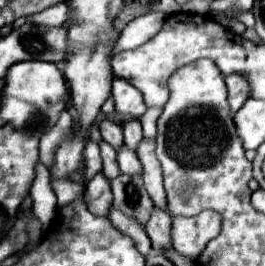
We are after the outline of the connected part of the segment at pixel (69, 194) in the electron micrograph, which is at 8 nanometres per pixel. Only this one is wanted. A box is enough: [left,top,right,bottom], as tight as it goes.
[53,181,81,209]

